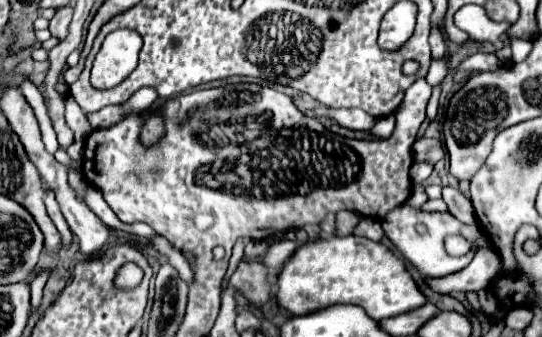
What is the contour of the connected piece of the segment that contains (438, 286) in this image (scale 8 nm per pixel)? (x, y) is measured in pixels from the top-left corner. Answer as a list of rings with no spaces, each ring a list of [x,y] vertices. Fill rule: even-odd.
[[[485,246],[475,254],[473,262],[465,270],[445,278],[427,278],[427,282],[439,294],[479,292],[479,290],[487,290],[495,282],[495,278],[499,278],[501,272],[503,266],[499,254]]]

